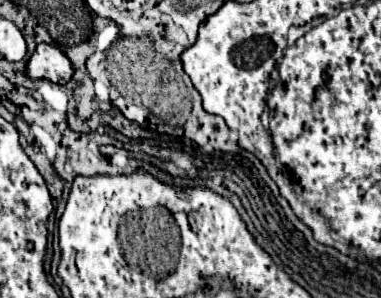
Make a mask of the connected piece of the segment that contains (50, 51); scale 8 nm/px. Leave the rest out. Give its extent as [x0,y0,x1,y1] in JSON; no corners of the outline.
[26,43,74,83]

